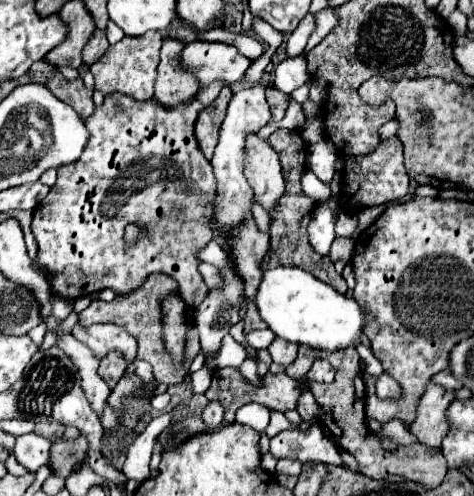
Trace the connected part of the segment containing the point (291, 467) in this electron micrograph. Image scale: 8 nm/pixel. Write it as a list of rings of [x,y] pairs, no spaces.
[[[280,459],[276,465],[276,473],[284,473],[284,475],[298,475],[300,469],[302,469],[302,463],[292,459]]]

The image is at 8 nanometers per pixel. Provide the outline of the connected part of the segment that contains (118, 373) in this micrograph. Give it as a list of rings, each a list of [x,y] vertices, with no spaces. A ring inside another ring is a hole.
[[[110,353],[106,359],[100,361],[98,375],[108,383],[110,389],[114,389],[114,385],[124,375],[124,371],[126,371],[126,361],[122,361],[122,357],[118,357],[118,353]]]

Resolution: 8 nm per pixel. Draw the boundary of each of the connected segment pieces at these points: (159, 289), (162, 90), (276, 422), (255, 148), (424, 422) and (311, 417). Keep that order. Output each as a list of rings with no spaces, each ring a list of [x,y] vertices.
[[[152,273],[146,277],[146,281],[134,289],[132,293],[120,295],[114,301],[106,303],[106,301],[92,301],[88,309],[84,309],[80,313],[80,325],[82,327],[90,327],[94,323],[114,323],[124,327],[138,343],[138,359],[144,359],[152,365],[156,383],[182,383],[184,377],[182,373],[178,373],[178,369],[174,369],[174,363],[170,361],[170,355],[166,353],[164,345],[162,345],[162,337],[160,337],[160,309],[158,309],[158,301],[164,297],[164,293],[168,291],[178,291],[179,287],[176,281],[164,273]]]
[[[164,39],[154,87],[154,99],[162,107],[176,107],[188,103],[200,91],[200,85],[194,81],[194,77],[178,67],[180,49],[182,49],[180,41]]]
[[[270,411],[270,415],[272,415],[270,425],[268,425],[268,429],[264,431],[268,437],[274,437],[276,433],[280,433],[280,431],[284,431],[284,429],[292,429],[290,421],[284,417],[282,411]]]
[[[250,135],[246,139],[246,151],[246,179],[250,181],[254,199],[266,209],[266,213],[274,215],[278,199],[286,191],[286,181],[278,153],[268,145],[268,141],[258,139],[256,135]]]
[[[428,383],[424,395],[420,397],[420,403],[416,407],[416,419],[410,423],[410,433],[424,445],[440,447],[442,439],[448,433],[446,425],[446,409],[454,401],[454,393],[442,389],[440,385]]]
[[[304,391],[302,397],[298,399],[298,407],[296,407],[296,411],[300,413],[300,417],[302,417],[304,421],[312,423],[312,421],[320,419],[320,411],[322,411],[322,407],[316,403],[316,399],[314,399],[314,395],[312,395],[310,391]]]

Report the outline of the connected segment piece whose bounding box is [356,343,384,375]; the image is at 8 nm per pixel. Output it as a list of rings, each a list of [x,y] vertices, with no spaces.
[[[362,343],[362,345],[358,345],[356,351],[360,353],[362,365],[364,365],[364,371],[366,371],[366,373],[370,373],[370,375],[382,375],[382,373],[384,373],[382,363],[374,357],[374,353],[372,353],[372,349],[370,349],[368,345]]]

